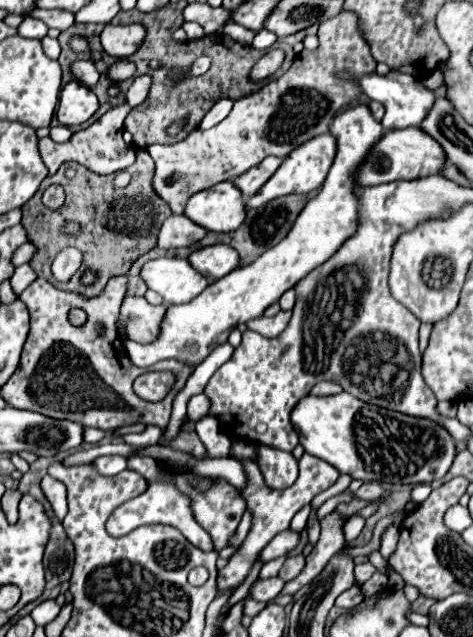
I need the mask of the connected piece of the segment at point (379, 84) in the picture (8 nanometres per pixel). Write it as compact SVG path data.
M338 71L336 77L348 79L352 83L358 83L358 87L360 87L360 91L364 95L384 103L385 114L381 121L384 129L402 129L402 127L412 127L412 125L416 127L416 125L420 125L420 119L424 119L424 115L430 111L434 99L438 95L444 95L447 90L446 87L442 87L438 91L428 91L418 77L408 75L408 73L400 73L400 71L388 71L386 75L378 75L378 73L358 75L358 77L350 75L348 71Z

